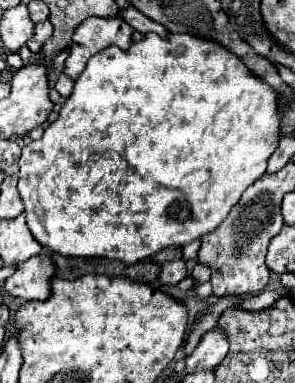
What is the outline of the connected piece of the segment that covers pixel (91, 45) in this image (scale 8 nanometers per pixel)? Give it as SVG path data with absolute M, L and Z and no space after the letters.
M90 17L72 35L70 45L70 57L66 59L64 73L72 79L78 79L78 75L84 71L86 61L100 53L102 49L110 45L118 45L120 49L128 49L132 45L132 33L134 29L120 17Z

